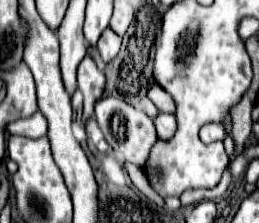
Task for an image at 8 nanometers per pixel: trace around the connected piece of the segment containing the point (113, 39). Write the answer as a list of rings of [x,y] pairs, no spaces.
[[[110,28],[104,30],[104,34],[100,36],[98,46],[96,46],[96,48],[98,48],[98,54],[100,54],[100,58],[102,58],[104,64],[110,62],[110,60],[118,54],[118,50],[120,50],[120,42],[122,42],[122,38],[120,38],[118,34],[112,34]]]

